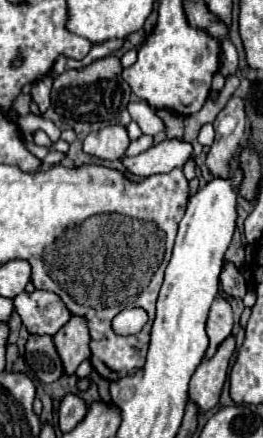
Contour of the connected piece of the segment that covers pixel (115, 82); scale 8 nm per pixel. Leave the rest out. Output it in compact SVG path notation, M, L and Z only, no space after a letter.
M115 54L99 58L89 66L65 70L55 78L51 88L51 106L57 114L67 120L79 122L109 122L119 116L119 112L129 104L131 88L121 80L121 62Z

